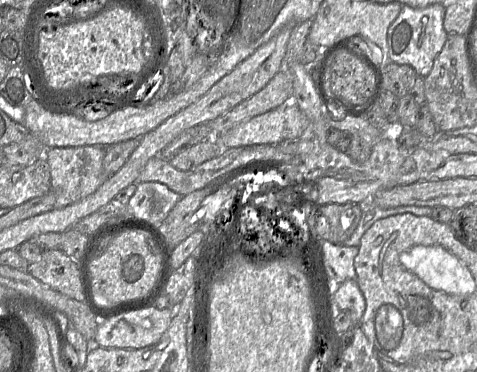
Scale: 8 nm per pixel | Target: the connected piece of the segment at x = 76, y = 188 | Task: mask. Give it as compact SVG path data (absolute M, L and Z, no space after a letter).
M100 146L51 147L45 150L51 175L51 190L55 193L54 208L63 208L92 193L107 179L104 174L103 160L105 148Z

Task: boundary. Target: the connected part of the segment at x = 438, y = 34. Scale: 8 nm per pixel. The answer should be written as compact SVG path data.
M431 4L423 8L402 5L399 15L392 22L387 33L390 61L409 65L418 76L426 77L448 38L448 33L443 26L445 10L446 7L443 4Z

